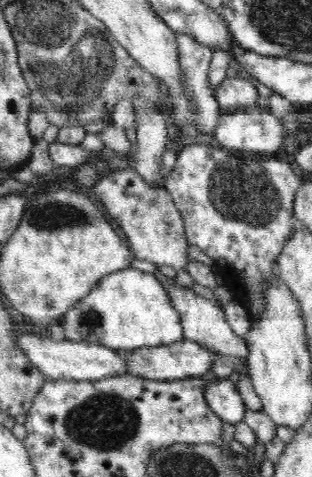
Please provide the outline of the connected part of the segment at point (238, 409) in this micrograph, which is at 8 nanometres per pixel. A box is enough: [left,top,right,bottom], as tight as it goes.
[203,379,247,425]

